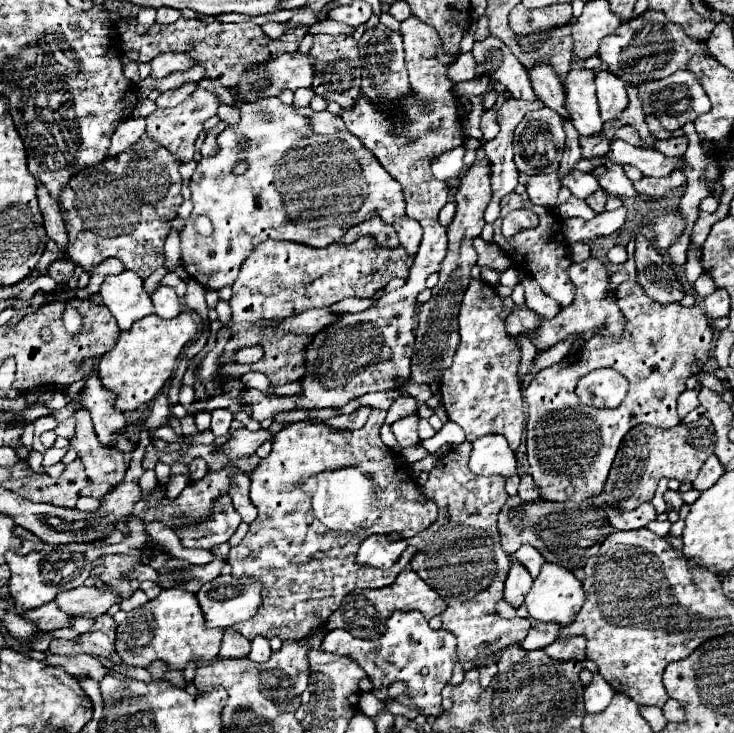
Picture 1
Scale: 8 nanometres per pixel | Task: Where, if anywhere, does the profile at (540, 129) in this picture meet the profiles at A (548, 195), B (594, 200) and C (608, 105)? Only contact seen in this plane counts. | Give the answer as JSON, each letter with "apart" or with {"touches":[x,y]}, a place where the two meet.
{"A":{"touches":[543,173]},"B":"apart","C":"apart"}

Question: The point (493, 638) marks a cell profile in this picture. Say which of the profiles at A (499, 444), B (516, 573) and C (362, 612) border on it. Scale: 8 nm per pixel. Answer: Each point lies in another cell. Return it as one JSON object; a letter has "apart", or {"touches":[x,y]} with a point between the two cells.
{"A":{"touches":[477,473]},"B":{"touches":[504,580]},"C":{"touches":[430,587]}}

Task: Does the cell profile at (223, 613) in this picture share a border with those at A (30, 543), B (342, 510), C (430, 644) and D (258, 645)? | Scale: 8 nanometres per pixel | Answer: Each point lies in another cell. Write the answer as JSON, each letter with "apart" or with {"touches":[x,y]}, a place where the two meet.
{"A":"apart","B":{"touches":[261,595]},"C":"apart","D":"apart"}

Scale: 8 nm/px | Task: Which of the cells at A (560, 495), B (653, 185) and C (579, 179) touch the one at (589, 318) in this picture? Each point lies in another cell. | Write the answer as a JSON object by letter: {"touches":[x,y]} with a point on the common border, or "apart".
{"A":{"touches":[624,322]},"B":"apart","C":"apart"}

